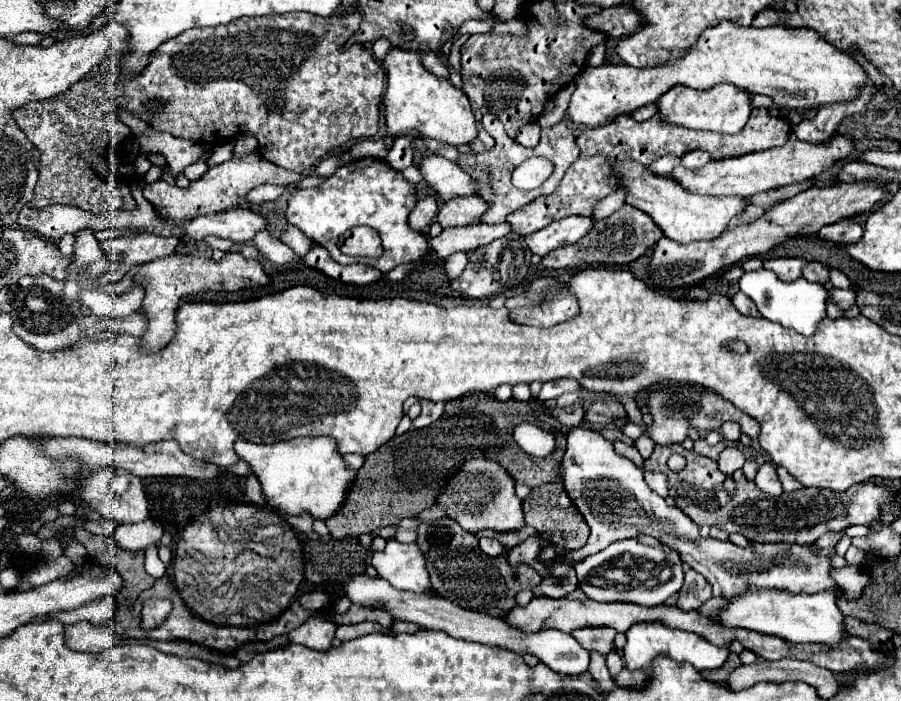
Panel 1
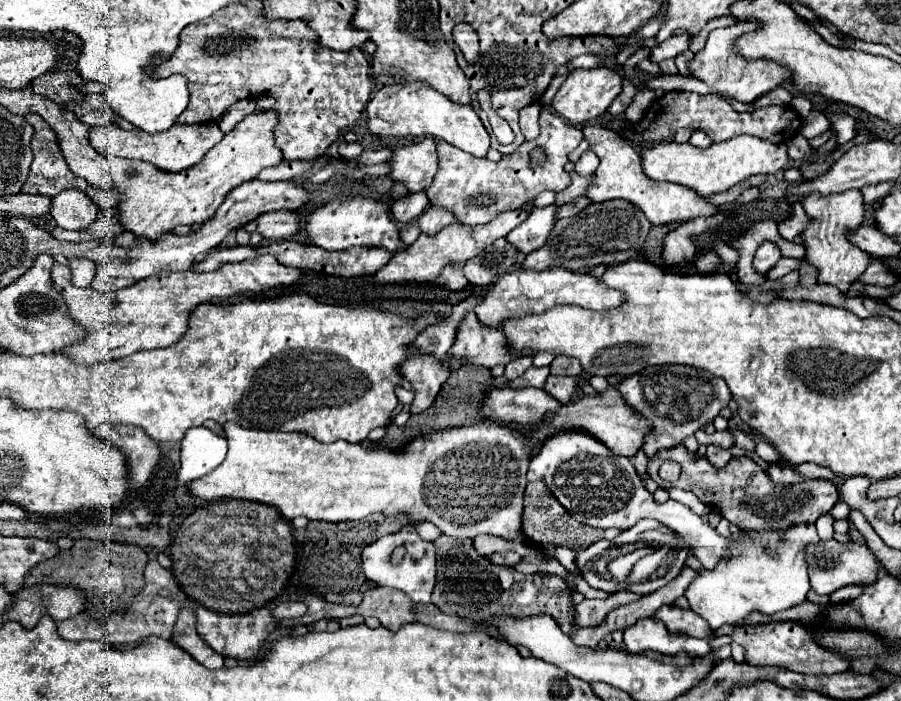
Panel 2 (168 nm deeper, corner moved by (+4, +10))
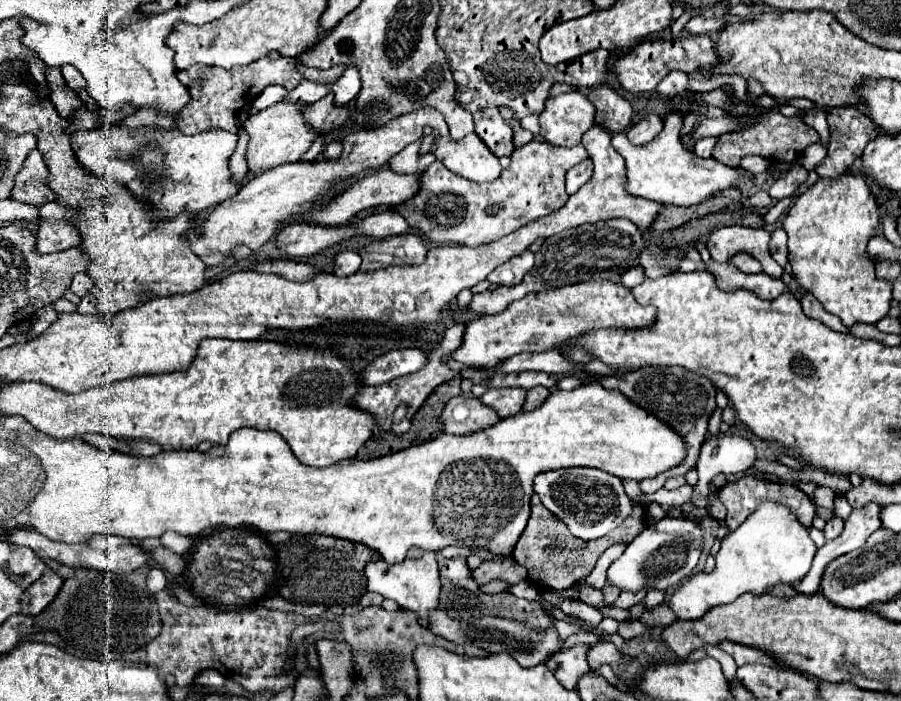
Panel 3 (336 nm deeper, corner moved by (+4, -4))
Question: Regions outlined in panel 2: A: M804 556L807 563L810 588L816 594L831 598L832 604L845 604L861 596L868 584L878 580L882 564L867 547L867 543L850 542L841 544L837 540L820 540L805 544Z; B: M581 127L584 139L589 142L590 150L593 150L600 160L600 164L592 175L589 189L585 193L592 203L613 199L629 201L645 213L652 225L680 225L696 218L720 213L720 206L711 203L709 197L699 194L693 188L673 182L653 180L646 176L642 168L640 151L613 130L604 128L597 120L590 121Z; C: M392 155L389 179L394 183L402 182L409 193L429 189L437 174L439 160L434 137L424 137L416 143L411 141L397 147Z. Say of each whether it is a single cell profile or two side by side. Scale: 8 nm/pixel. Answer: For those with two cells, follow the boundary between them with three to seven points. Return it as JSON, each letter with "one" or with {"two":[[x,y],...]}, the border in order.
{"A":{"two":[[866,585],[863,583],[847,584],[828,595]]},"B":"one","C":"one"}

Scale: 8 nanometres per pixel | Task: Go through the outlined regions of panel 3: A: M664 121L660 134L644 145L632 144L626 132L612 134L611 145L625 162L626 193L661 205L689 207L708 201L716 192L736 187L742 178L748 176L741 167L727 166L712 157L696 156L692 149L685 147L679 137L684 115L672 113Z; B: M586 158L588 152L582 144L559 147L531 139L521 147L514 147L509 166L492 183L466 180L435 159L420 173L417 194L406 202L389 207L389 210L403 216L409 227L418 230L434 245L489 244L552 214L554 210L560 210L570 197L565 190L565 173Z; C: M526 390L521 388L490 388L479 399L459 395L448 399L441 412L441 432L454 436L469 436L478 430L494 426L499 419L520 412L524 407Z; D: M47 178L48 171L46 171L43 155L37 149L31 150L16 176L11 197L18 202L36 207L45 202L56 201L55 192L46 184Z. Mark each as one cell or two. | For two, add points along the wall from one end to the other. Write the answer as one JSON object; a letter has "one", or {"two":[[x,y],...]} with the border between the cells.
{"A":"one","B":"one","C":{"two":[[477,399],[489,408],[500,418]]},"D":"one"}

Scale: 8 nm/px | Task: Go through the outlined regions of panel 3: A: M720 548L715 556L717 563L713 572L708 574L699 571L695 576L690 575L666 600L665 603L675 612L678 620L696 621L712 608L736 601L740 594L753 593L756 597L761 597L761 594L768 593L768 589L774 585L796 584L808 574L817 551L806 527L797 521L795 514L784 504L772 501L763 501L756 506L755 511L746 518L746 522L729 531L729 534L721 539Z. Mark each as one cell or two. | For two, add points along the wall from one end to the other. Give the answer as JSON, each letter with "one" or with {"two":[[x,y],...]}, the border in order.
{"A":"one"}

